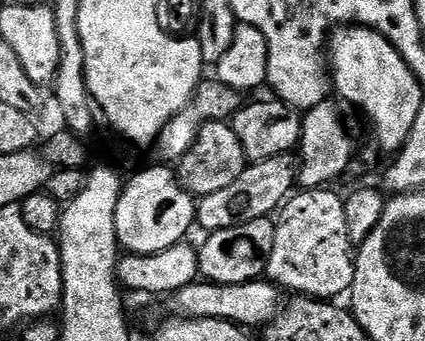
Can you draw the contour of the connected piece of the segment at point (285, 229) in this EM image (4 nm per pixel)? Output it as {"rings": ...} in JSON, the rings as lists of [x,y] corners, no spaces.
{"rings":[[[325,187],[299,191],[299,196],[291,195],[276,216],[274,229],[276,242],[272,246],[272,258],[266,267],[266,276],[279,289],[291,288],[291,293],[312,296],[320,300],[333,301],[342,298],[354,284],[355,253],[348,238],[348,222],[344,218],[344,200]]]}

